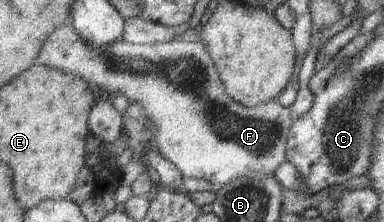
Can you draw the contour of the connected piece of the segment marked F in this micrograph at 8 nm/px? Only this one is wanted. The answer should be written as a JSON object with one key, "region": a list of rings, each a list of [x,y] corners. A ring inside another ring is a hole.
{"region":[[[69,17],[65,27],[55,29],[49,35],[34,65],[47,65],[67,75],[77,75],[111,96],[122,94],[139,103],[145,109],[145,115],[157,127],[159,153],[179,169],[183,181],[182,188],[185,191],[216,193],[221,187],[225,187],[225,183],[243,177],[249,177],[249,182],[256,183],[258,180],[251,178],[251,175],[276,177],[277,169],[287,161],[288,135],[294,123],[289,98],[267,101],[255,107],[237,103],[237,100],[226,92],[217,66],[203,41],[187,42],[175,38],[165,43],[133,44],[123,40],[111,45],[107,51],[99,53],[81,39],[81,35],[73,27],[72,17]]]}

